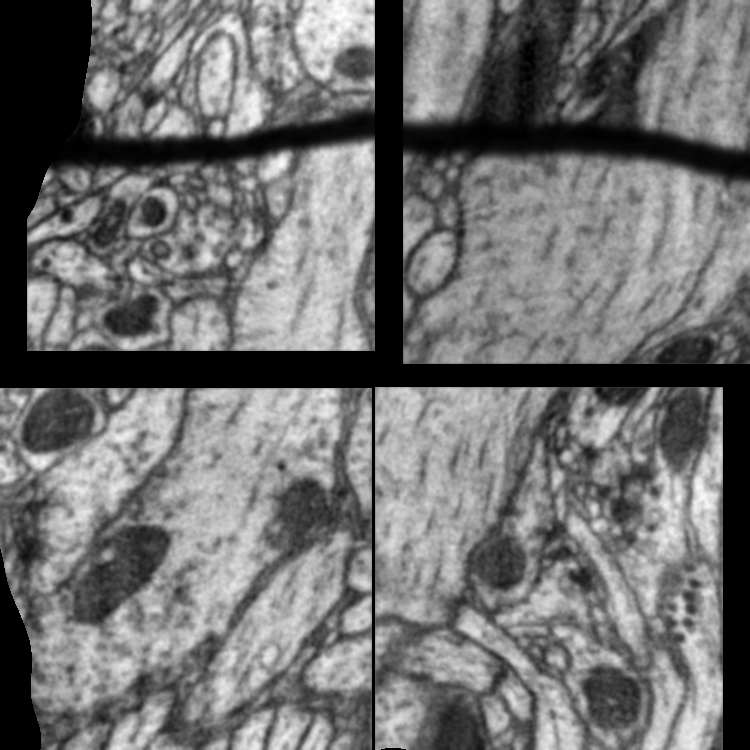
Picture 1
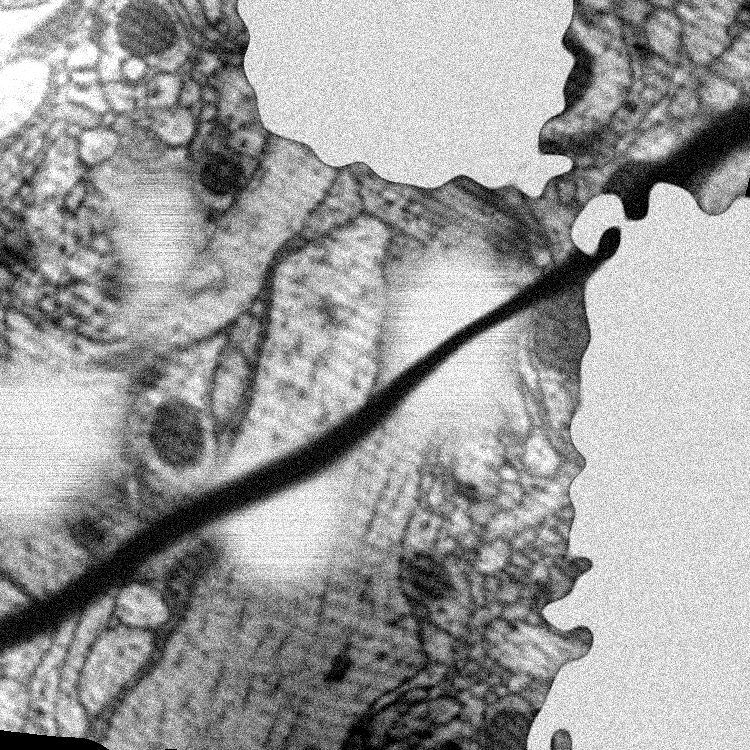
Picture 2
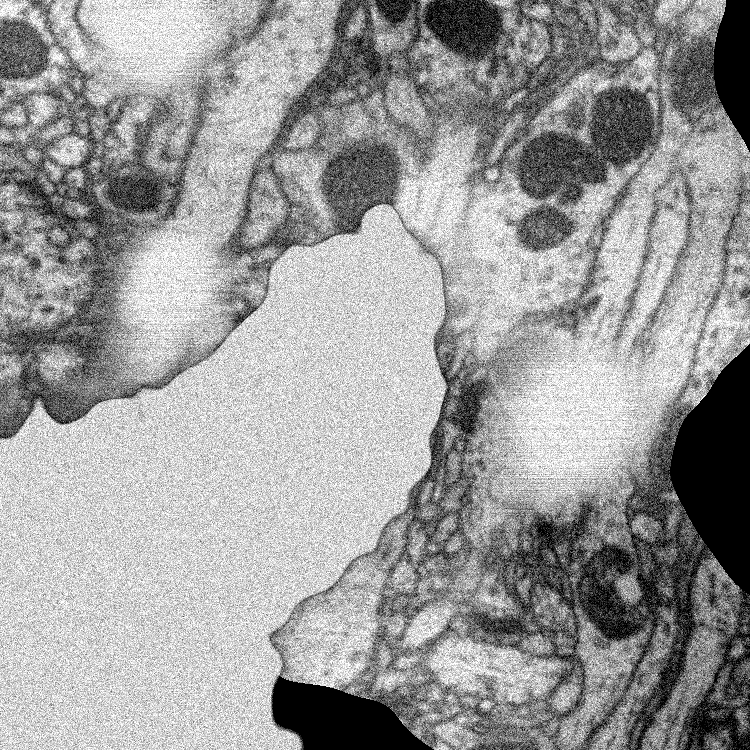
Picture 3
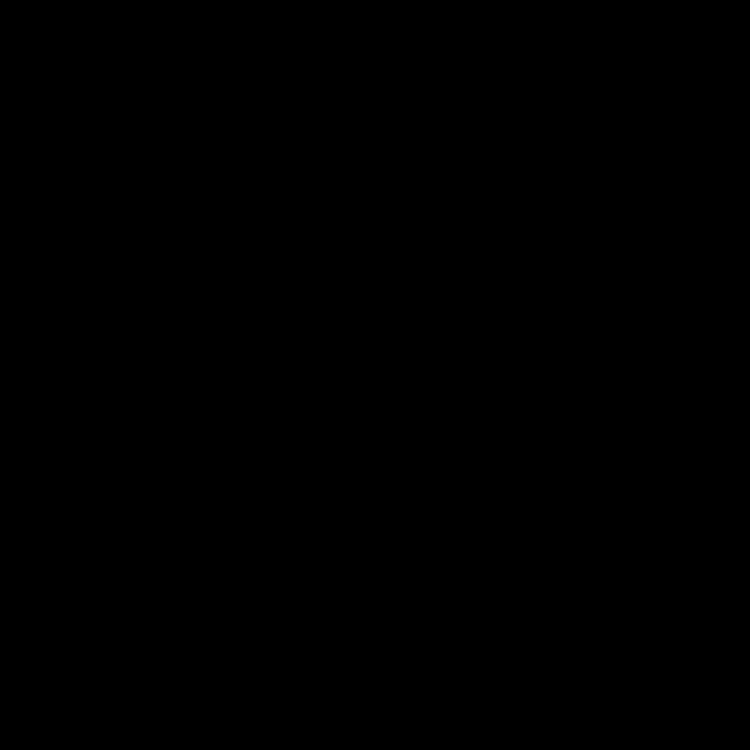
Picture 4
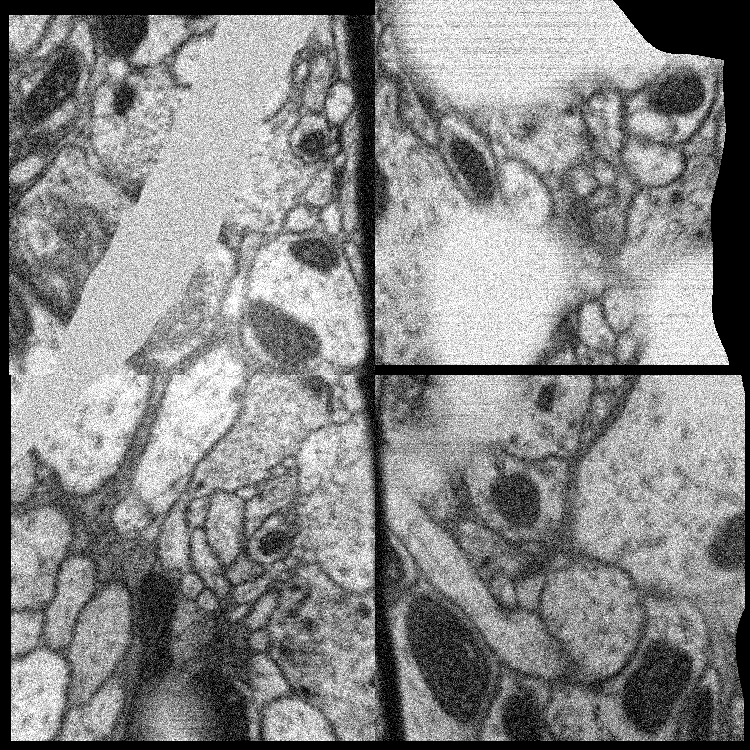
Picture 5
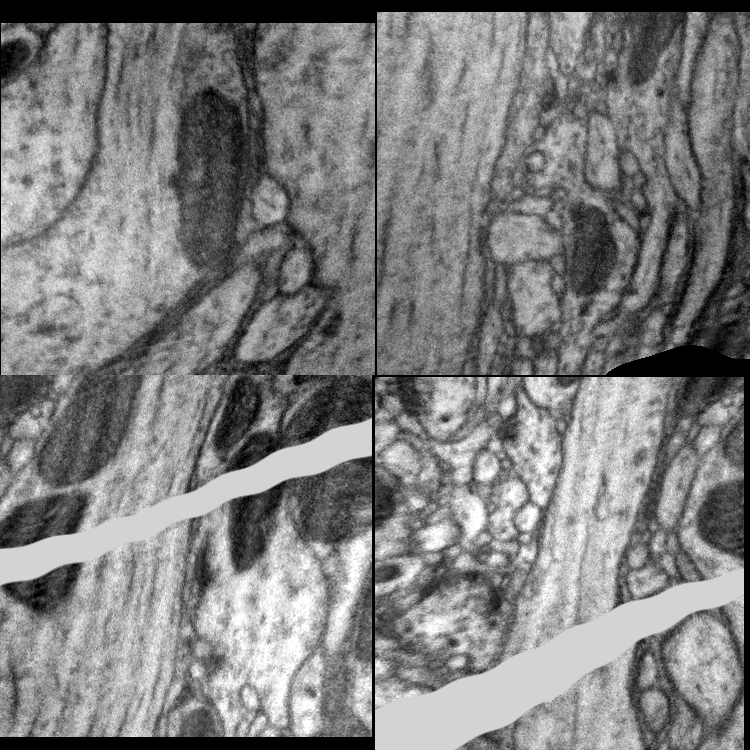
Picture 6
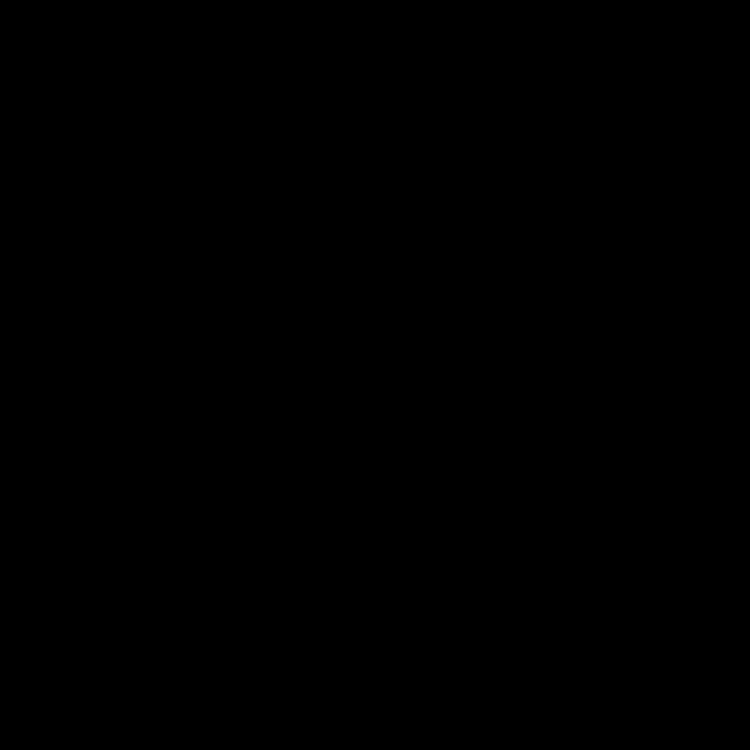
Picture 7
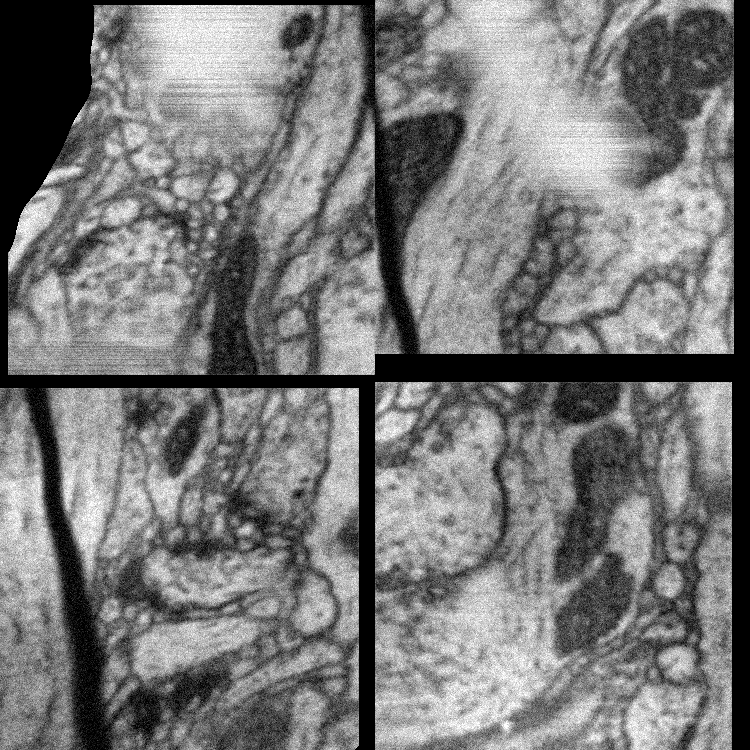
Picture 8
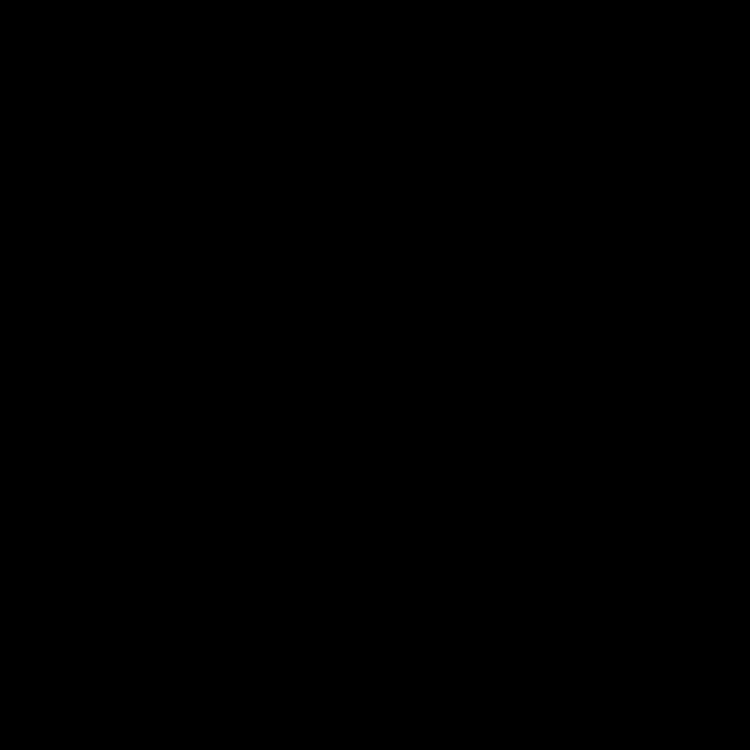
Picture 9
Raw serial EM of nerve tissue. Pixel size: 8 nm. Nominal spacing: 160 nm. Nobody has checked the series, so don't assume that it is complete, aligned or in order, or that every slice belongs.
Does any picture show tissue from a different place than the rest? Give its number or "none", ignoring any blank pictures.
5

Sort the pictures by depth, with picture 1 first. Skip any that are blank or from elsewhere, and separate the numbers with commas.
1, 6, 8, 3, 2

